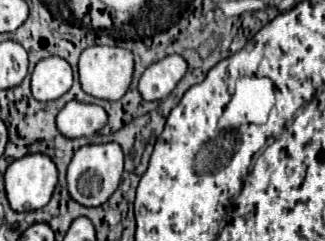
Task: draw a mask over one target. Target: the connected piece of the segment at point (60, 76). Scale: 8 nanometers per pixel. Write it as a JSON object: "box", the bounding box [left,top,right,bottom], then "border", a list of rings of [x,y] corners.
{"box":[32,58,72,102],"border":[[[44,58],[32,72],[32,94],[38,102],[58,100],[72,88],[72,68],[64,58]]]}

